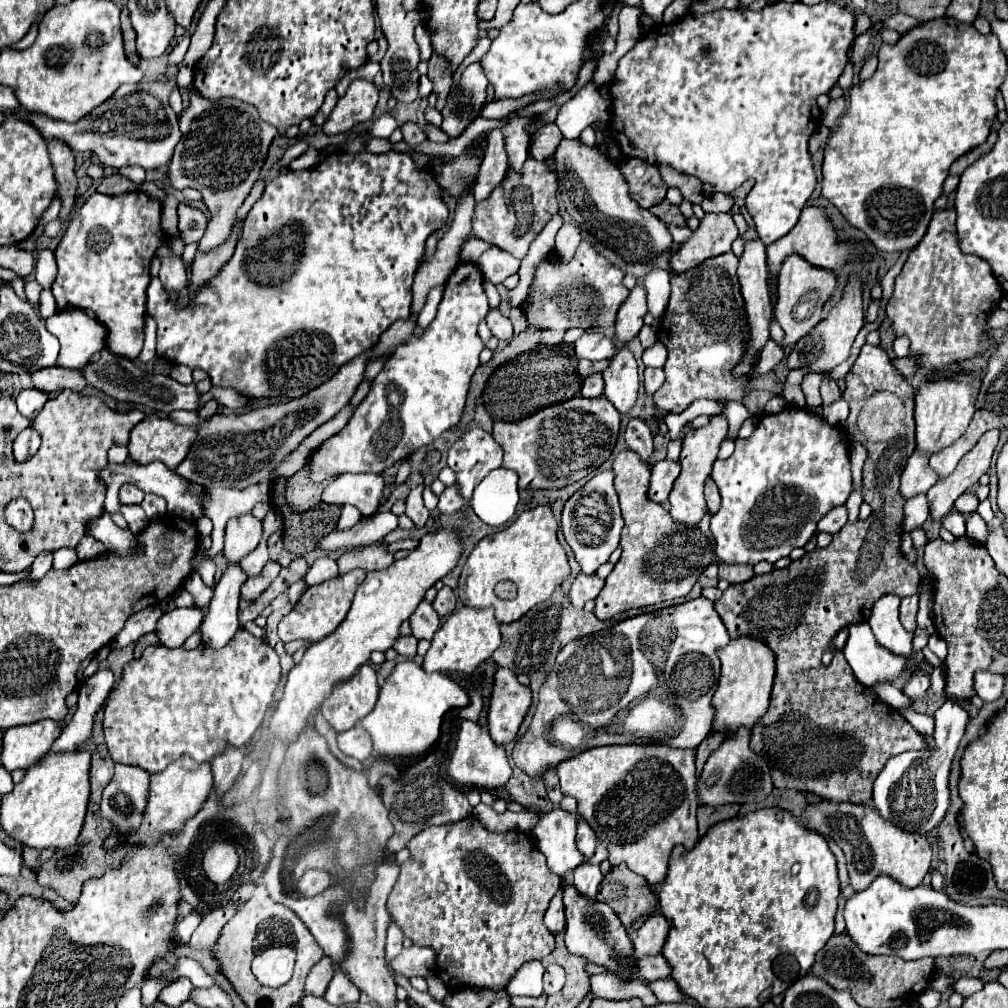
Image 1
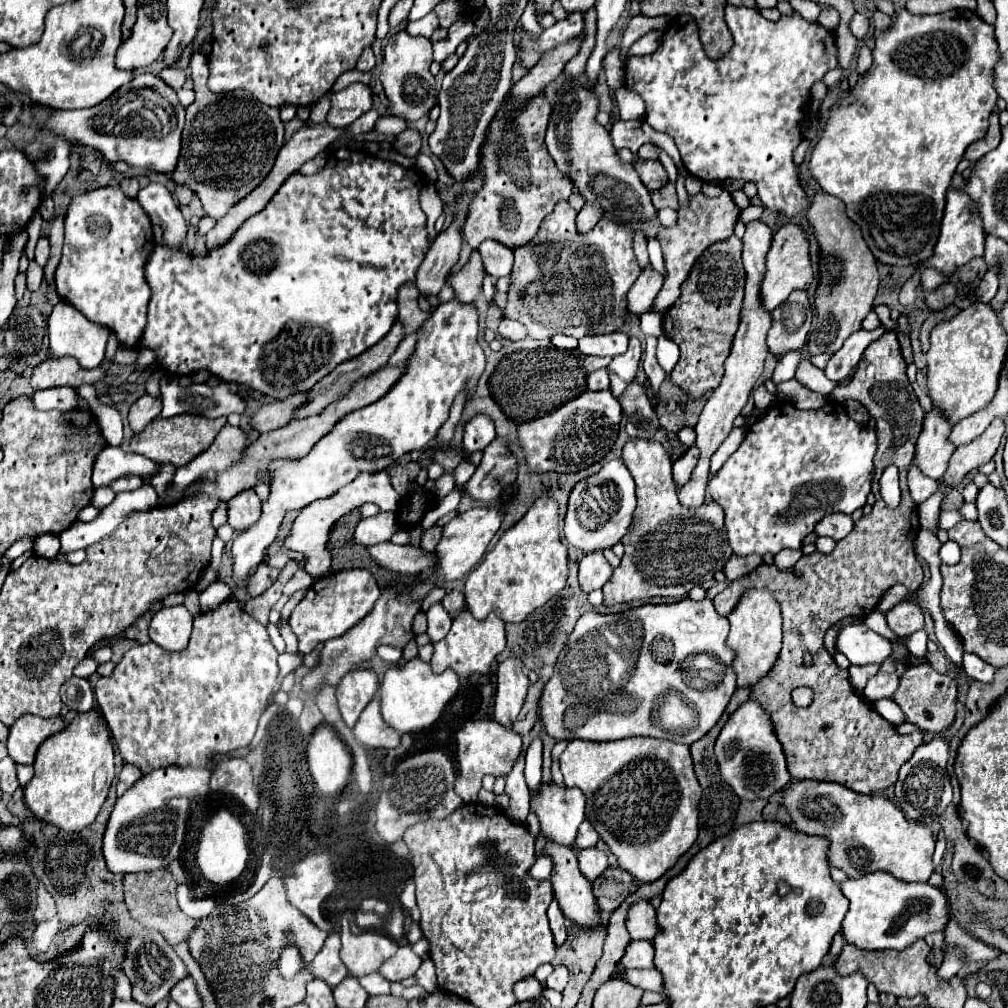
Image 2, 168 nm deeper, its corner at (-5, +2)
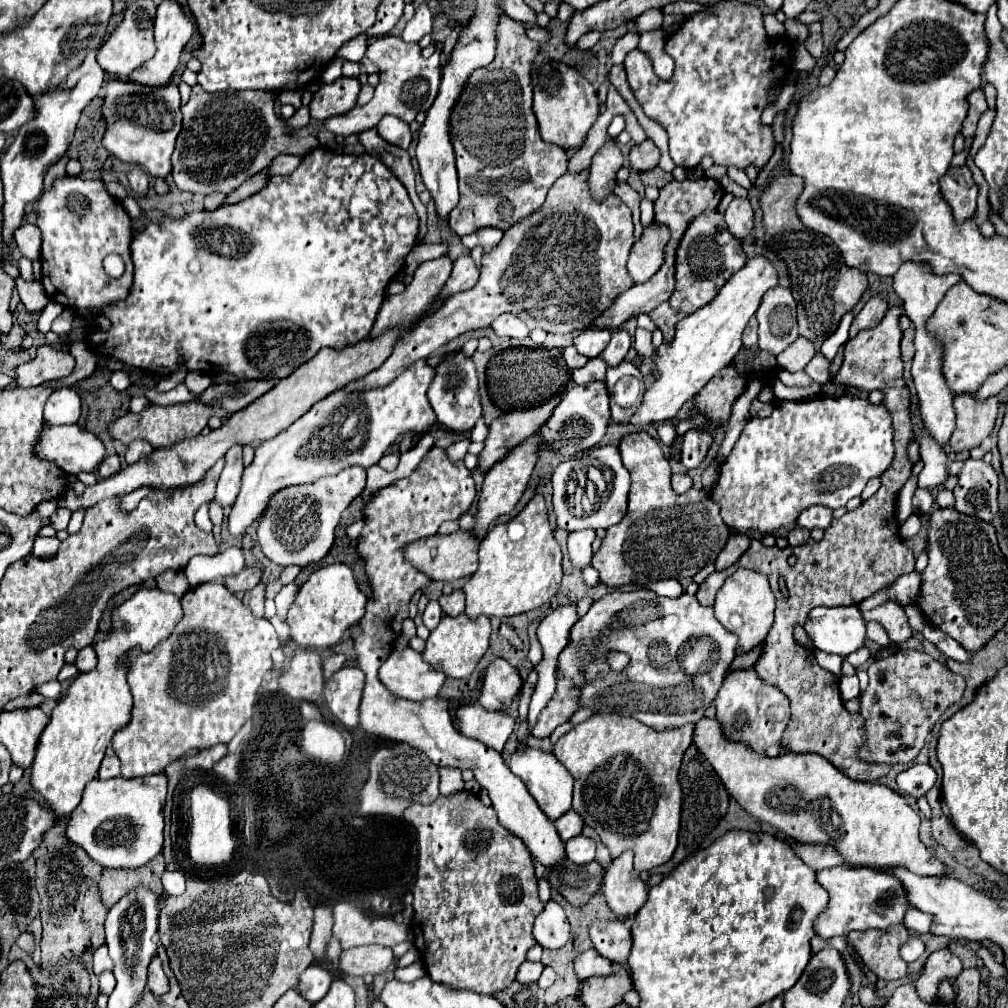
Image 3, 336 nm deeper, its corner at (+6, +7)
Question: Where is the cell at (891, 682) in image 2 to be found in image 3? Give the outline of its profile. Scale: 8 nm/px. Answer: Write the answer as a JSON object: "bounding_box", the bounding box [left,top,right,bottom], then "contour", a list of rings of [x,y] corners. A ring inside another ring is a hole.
{"bounding_box":[839,676,859,700],"contour":[[[849,676],[849,678],[843,678],[839,682],[839,690],[841,690],[841,696],[843,700],[851,700],[851,698],[857,698],[859,696],[859,678],[857,676]]]}

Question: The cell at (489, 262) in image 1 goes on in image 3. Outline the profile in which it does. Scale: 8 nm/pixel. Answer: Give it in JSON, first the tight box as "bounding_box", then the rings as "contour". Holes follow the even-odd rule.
{"bounding_box":[461,228,503,252],"contour":[[[481,228],[481,230],[473,232],[473,234],[463,236],[461,242],[469,250],[473,250],[475,246],[481,246],[483,252],[491,252],[501,242],[501,238],[503,238],[501,230],[497,230],[497,228]]]}

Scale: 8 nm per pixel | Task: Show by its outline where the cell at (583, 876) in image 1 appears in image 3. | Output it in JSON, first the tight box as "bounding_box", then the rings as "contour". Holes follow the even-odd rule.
{"bounding_box":[567,836,595,864],"contour":[[[577,836],[577,838],[571,838],[567,844],[567,858],[573,862],[573,864],[589,864],[593,858],[595,858],[595,842],[591,838],[585,838],[585,836]]]}

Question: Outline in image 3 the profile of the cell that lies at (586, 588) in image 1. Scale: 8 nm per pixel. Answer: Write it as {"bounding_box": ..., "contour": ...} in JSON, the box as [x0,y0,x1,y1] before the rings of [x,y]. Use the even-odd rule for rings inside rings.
{"bounding_box":[569,530,595,570],"contour":[[[579,530],[569,534],[569,560],[573,568],[583,570],[591,564],[593,540],[595,540],[595,530]]]}

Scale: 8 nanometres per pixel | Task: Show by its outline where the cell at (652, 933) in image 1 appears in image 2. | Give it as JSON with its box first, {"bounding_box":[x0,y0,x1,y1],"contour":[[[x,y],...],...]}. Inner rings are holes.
{"bounding_box":[626,899,656,939],"contour":[[[638,899],[628,909],[626,927],[632,939],[648,939],[656,935],[656,909],[650,905],[650,899]]]}

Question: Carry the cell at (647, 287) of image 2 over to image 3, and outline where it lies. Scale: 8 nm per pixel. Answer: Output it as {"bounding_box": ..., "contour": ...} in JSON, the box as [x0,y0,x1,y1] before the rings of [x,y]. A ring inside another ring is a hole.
{"bounding_box":[627,224,669,284],"contour":[[[651,224],[639,242],[633,244],[631,256],[627,262],[629,276],[635,284],[647,282],[663,264],[663,246],[669,240],[667,228],[659,228],[657,224]]]}

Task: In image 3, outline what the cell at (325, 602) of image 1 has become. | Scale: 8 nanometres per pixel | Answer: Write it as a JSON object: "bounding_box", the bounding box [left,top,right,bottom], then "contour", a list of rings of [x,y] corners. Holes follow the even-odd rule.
{"bounding_box":[287,562,367,648],"contour":[[[335,562],[319,568],[309,576],[309,580],[299,588],[295,602],[289,608],[287,624],[289,636],[299,648],[327,648],[337,644],[345,630],[365,616],[367,598],[359,590],[353,570],[349,564]]]}

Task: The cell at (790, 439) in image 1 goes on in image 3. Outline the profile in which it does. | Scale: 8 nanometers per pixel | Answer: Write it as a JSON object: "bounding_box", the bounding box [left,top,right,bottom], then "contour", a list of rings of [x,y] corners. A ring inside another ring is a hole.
{"bounding_box":[711,396,893,536],"contour":[[[813,396],[811,400],[803,400],[803,402],[781,402],[773,408],[771,416],[767,418],[751,418],[739,440],[735,442],[731,454],[727,456],[727,460],[721,464],[719,468],[719,480],[717,484],[713,486],[711,490],[711,498],[721,506],[721,518],[725,522],[725,526],[729,528],[729,534],[731,536],[737,536],[737,534],[749,534],[749,532],[761,532],[761,534],[773,534],[777,532],[779,528],[783,526],[793,526],[799,518],[799,514],[809,508],[809,506],[815,506],[815,504],[821,504],[821,506],[827,506],[831,510],[837,510],[841,506],[845,506],[851,498],[855,496],[861,496],[865,484],[869,478],[873,476],[881,476],[887,468],[889,468],[889,462],[893,460],[893,428],[891,428],[891,418],[887,414],[887,410],[879,404],[879,406],[873,406],[869,404],[867,400],[861,400],[861,398],[851,398],[851,396],[839,396],[839,398],[829,398],[829,396]]]}

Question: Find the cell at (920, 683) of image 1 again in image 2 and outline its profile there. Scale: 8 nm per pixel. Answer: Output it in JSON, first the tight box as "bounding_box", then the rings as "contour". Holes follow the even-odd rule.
{"bounding_box":[890,663,958,741],"contour":[[[928,663],[912,665],[902,673],[900,685],[890,699],[900,705],[906,723],[916,725],[926,735],[926,741],[928,741],[928,739],[934,739],[936,735],[940,735],[942,731],[946,731],[954,723],[958,681],[950,673],[938,673]]]}

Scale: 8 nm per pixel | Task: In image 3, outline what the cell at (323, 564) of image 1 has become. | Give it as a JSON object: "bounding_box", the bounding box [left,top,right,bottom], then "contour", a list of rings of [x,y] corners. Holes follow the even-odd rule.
{"bounding_box":[257,466,365,566],"contour":[[[349,466],[341,470],[333,478],[323,478],[319,484],[313,486],[313,502],[299,504],[299,492],[293,498],[293,504],[287,506],[285,514],[275,514],[275,508],[269,506],[265,510],[265,518],[261,518],[257,526],[257,536],[263,554],[281,564],[297,564],[297,566],[307,566],[313,562],[319,562],[331,548],[333,544],[333,532],[337,522],[341,520],[343,510],[361,494],[365,488],[365,470],[361,466]]]}

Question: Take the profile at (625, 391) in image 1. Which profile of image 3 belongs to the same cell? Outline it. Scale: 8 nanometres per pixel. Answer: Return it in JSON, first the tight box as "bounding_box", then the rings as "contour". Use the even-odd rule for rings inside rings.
{"bounding_box":[599,328,631,368],"contour":[[[619,328],[619,330],[613,330],[609,346],[599,356],[605,360],[605,364],[609,368],[613,368],[613,366],[619,366],[619,362],[625,360],[627,352],[629,352],[629,346],[631,346],[629,334],[623,328]]]}

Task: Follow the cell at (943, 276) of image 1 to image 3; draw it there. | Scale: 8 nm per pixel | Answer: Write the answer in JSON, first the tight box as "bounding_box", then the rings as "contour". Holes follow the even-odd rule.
{"bounding_box":[939,166,977,224],"contour":[[[967,166],[951,168],[947,174],[939,180],[941,194],[945,202],[953,210],[953,218],[957,224],[969,220],[975,214],[975,202],[977,202],[977,184],[971,178],[971,172]]]}

